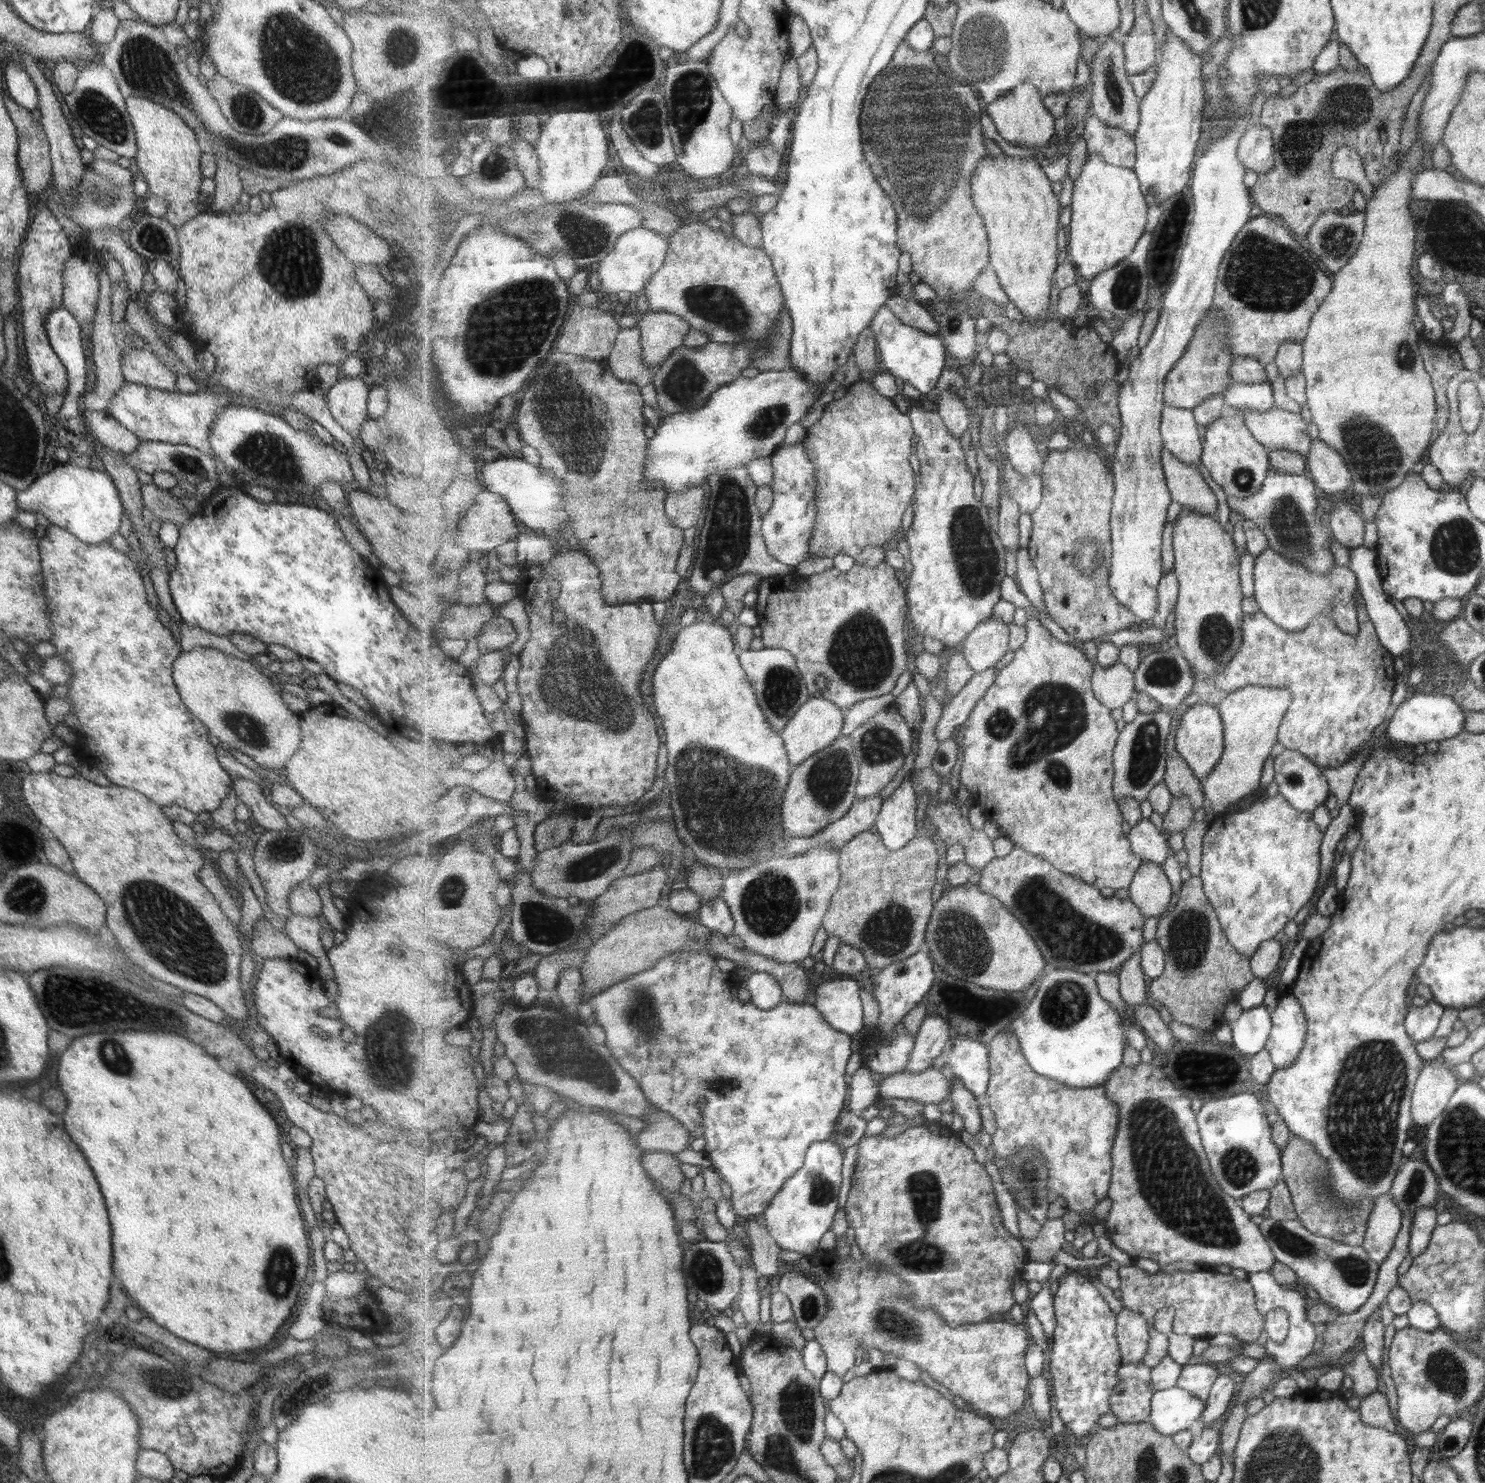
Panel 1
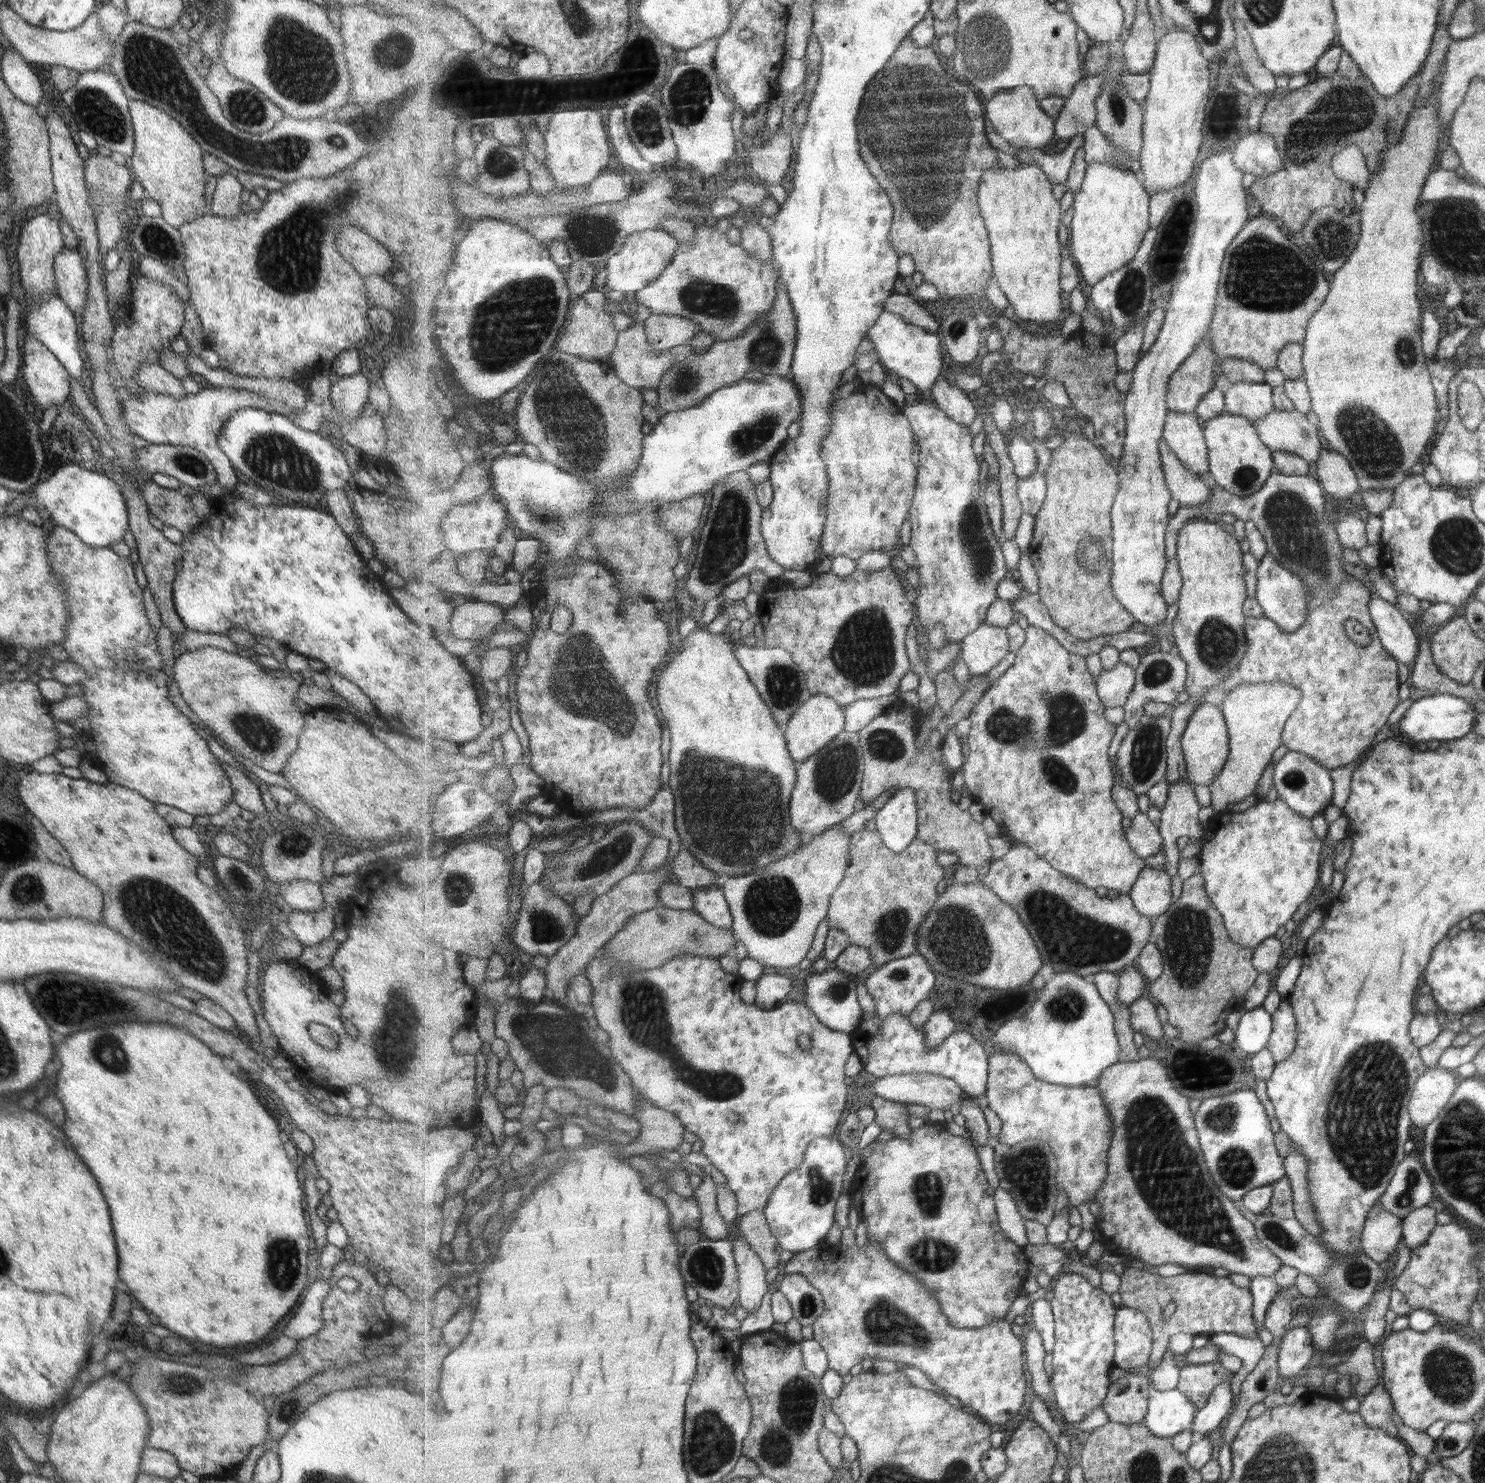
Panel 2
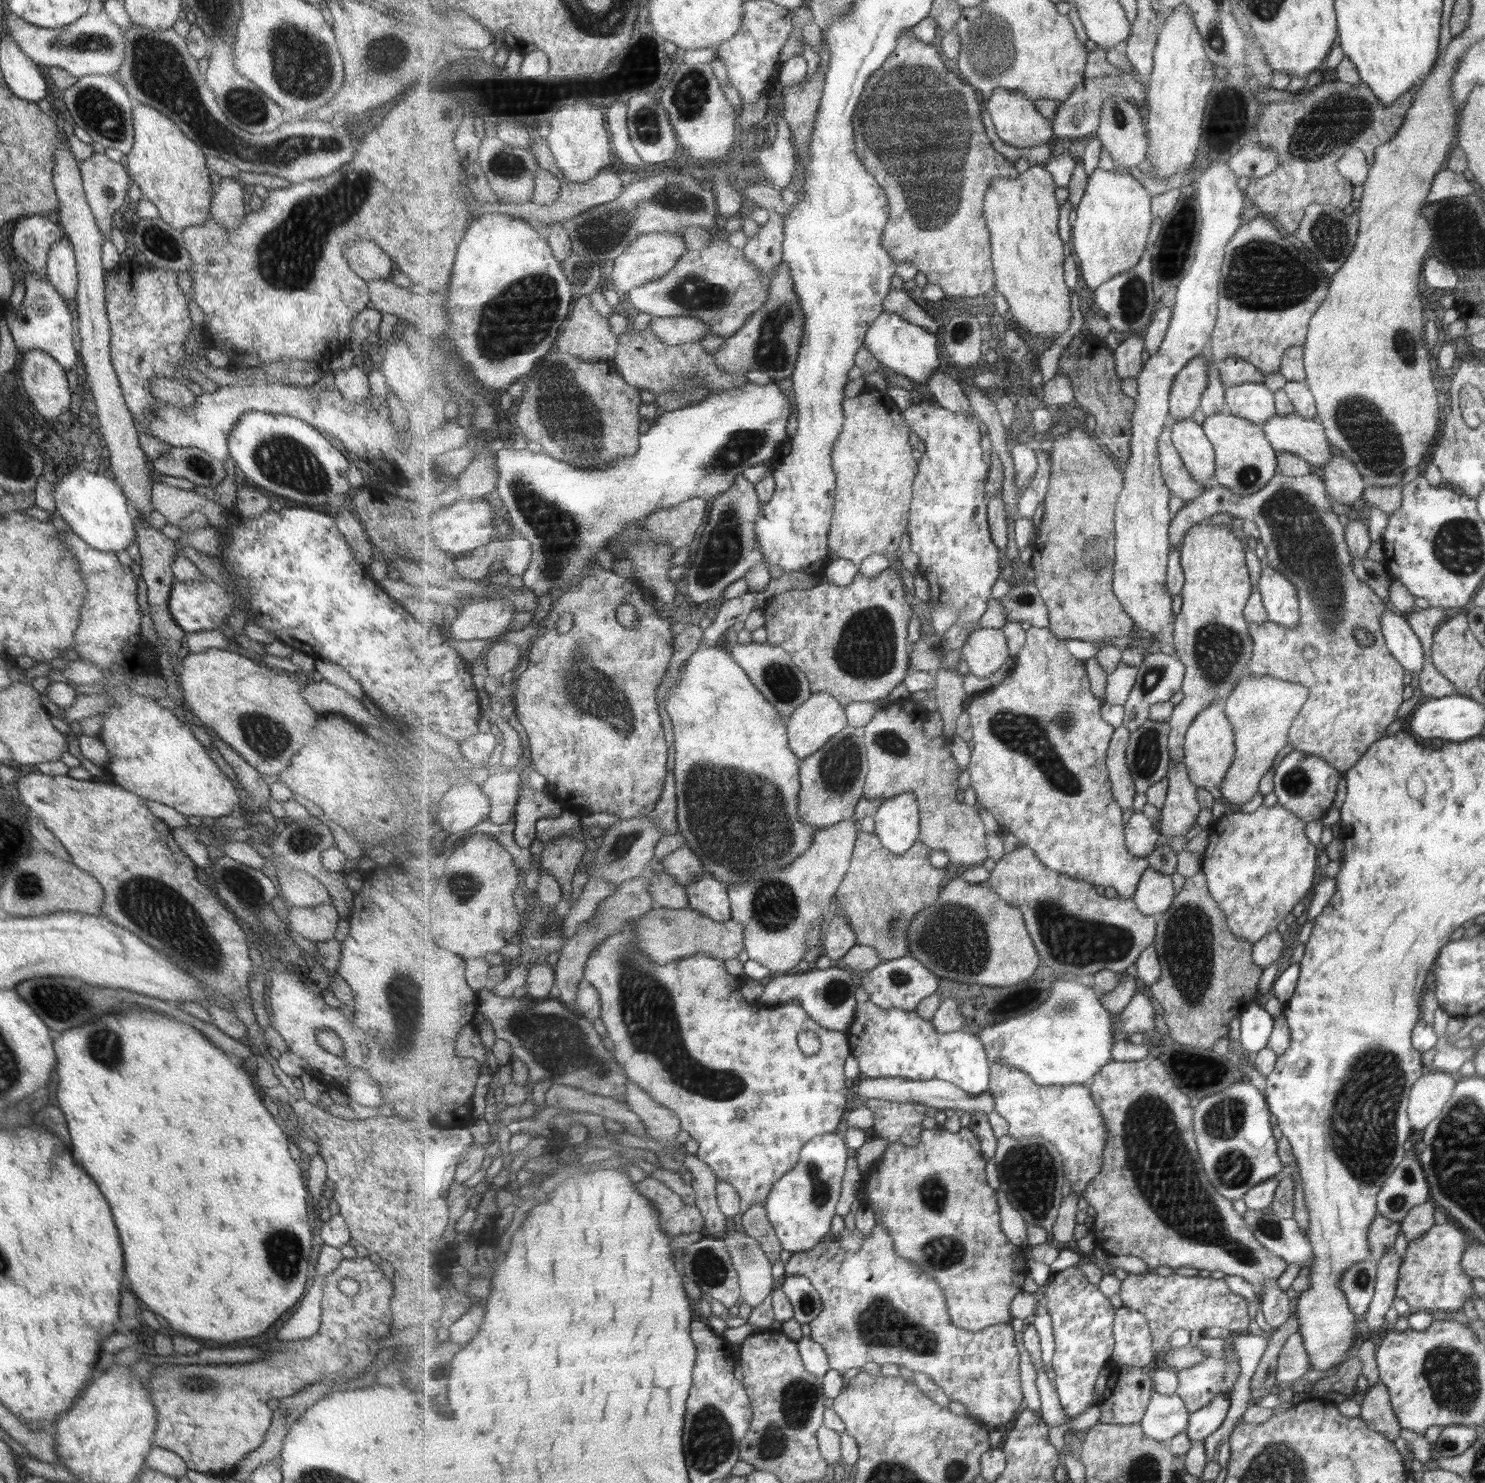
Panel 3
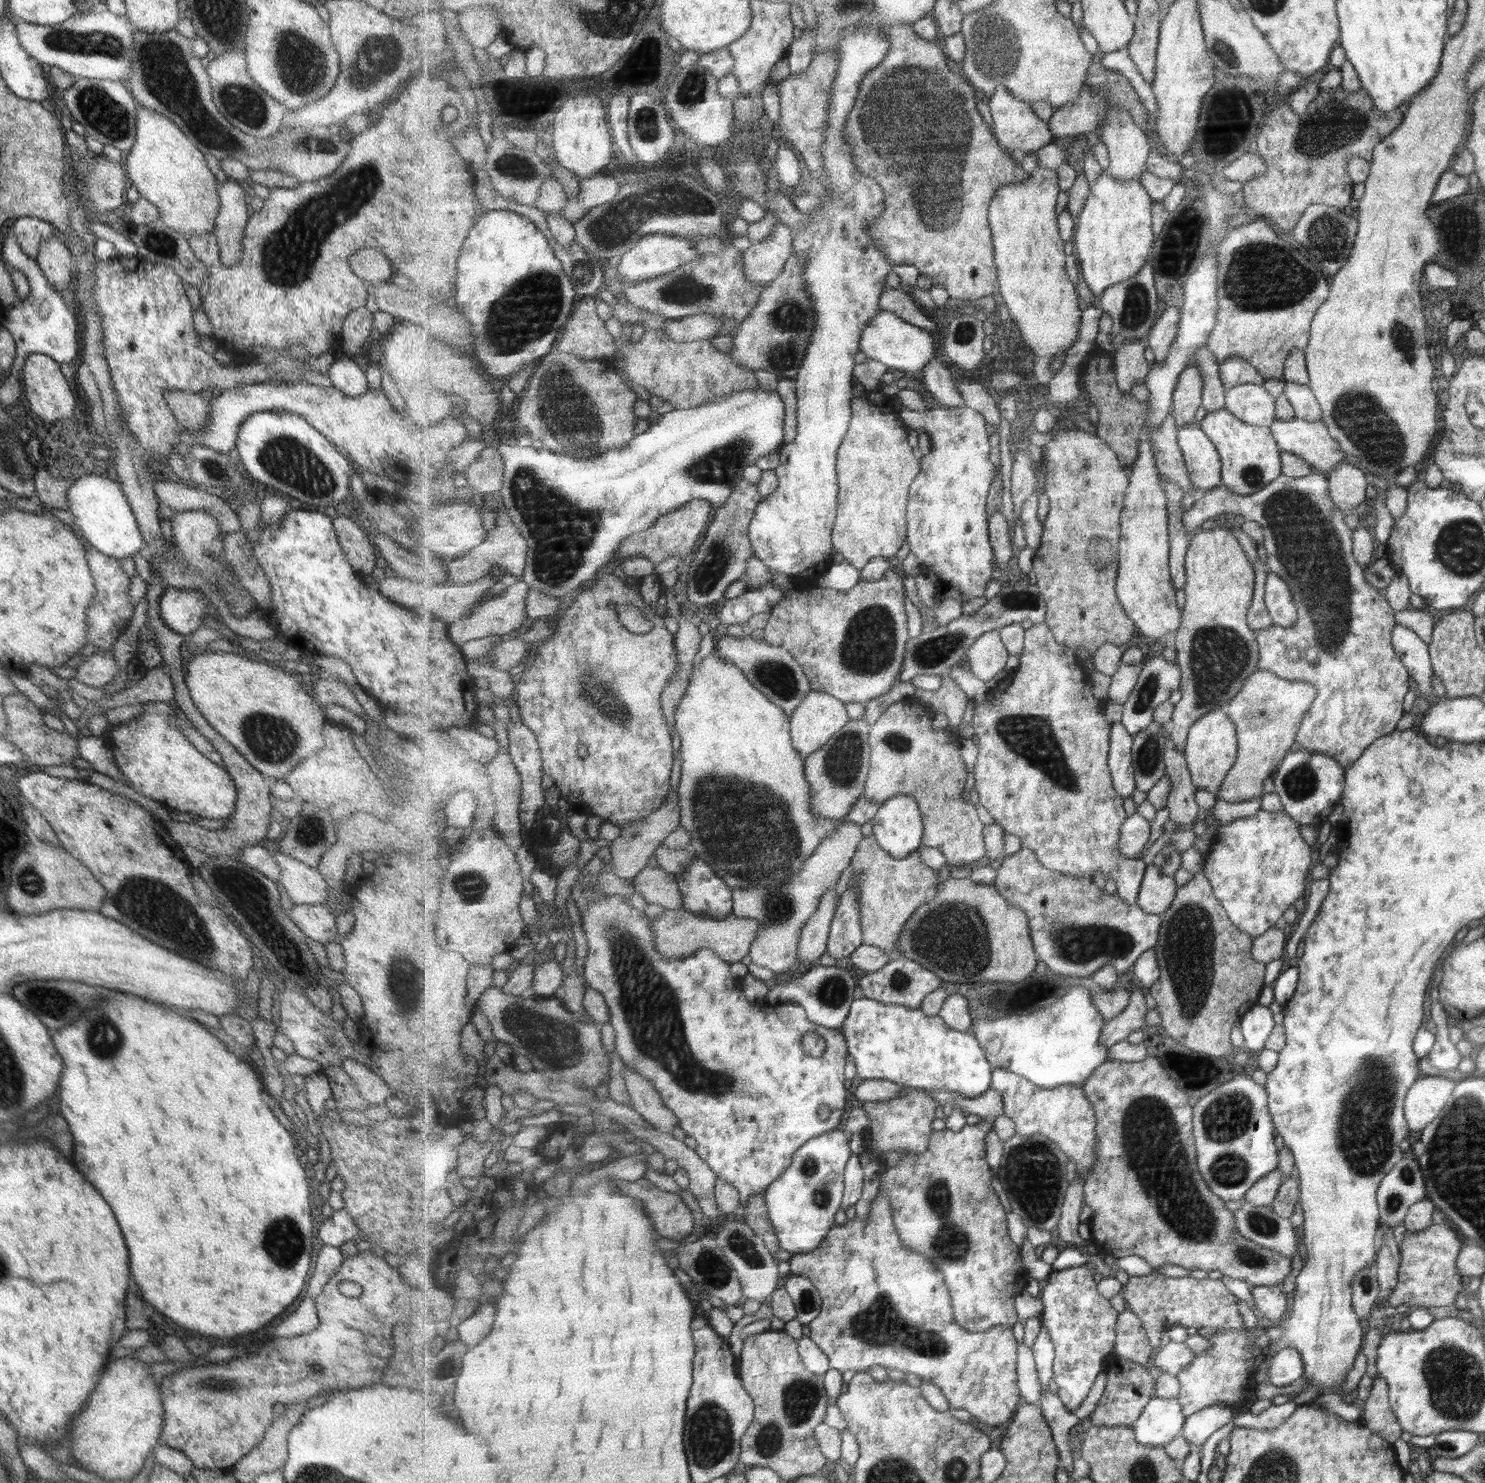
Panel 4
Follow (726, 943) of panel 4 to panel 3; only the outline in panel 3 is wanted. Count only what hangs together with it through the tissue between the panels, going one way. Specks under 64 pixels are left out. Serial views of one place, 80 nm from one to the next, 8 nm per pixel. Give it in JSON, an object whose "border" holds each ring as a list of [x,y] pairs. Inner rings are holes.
{"border":[[[657,906],[642,916],[635,925],[638,947],[657,966],[666,966],[699,953],[726,962],[738,959],[739,953],[746,950],[744,926],[741,923],[733,918],[727,922],[717,922],[690,906],[684,909]]]}

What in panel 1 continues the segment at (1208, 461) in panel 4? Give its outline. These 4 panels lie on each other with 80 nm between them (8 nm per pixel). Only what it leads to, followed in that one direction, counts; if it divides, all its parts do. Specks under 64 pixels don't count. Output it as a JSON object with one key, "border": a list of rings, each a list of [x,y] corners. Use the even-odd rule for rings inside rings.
{"border":[[[1166,405],[1160,429],[1165,448],[1177,458],[1195,467],[1202,463],[1204,446],[1199,436],[1199,424],[1191,410]]]}

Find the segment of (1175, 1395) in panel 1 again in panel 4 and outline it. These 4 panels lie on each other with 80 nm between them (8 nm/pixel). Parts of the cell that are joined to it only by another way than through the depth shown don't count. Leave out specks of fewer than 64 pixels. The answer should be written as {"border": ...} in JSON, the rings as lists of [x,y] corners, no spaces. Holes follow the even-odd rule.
{"border":[[[1154,1396],[1133,1427],[1141,1445],[1165,1447],[1183,1432],[1187,1416],[1178,1398]]]}

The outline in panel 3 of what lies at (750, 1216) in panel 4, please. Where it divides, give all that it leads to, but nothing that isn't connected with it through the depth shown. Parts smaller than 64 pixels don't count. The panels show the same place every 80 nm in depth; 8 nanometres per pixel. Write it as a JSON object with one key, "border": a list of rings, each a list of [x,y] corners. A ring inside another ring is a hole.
{"border":[[[759,1203],[744,1212],[742,1214],[742,1226],[749,1236],[759,1241],[771,1264],[779,1261],[784,1248],[772,1222],[769,1220],[766,1205]]]}

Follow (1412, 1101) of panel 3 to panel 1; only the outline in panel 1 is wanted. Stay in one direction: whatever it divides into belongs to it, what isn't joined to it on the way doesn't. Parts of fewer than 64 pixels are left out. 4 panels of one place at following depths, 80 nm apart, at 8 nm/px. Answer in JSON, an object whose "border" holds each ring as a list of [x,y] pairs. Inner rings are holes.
{"border":[[[1423,1062],[1411,1094],[1411,1120],[1425,1126],[1439,1116],[1459,1081],[1443,1064]]]}

